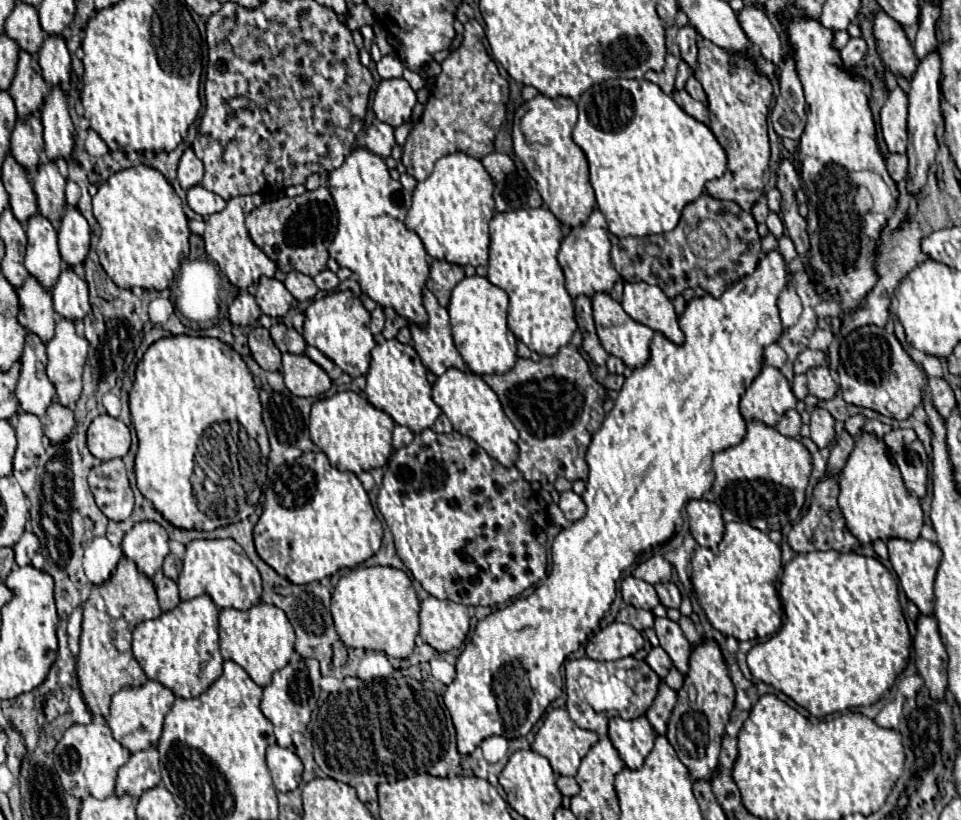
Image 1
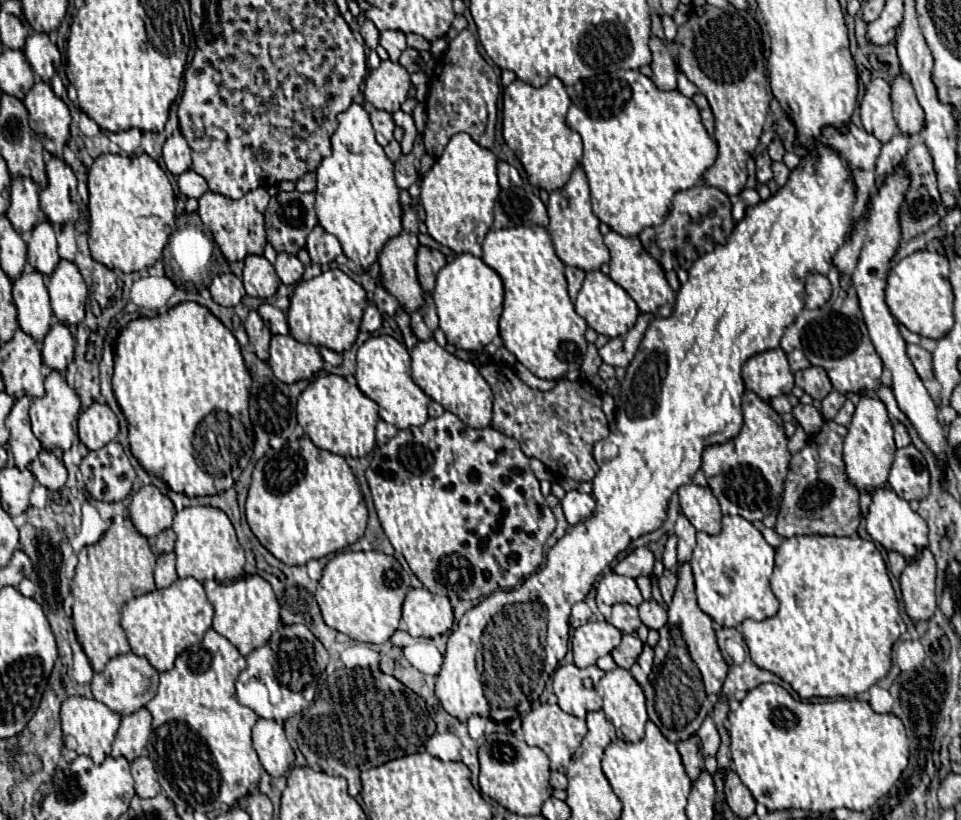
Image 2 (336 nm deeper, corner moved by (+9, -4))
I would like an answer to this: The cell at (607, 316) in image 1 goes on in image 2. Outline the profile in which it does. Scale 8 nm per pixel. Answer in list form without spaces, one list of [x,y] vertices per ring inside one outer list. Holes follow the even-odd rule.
[[[601,270],[587,272],[583,288],[579,290],[575,298],[575,312],[581,318],[585,318],[593,330],[597,330],[599,334],[611,336],[611,338],[625,334],[631,326],[635,326],[635,318],[639,316],[639,308],[635,300],[619,284],[615,284],[609,276],[605,276]]]

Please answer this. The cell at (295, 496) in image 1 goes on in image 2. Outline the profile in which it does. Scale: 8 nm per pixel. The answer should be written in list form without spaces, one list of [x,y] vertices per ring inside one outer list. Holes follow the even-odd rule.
[[[301,436],[295,442],[287,442],[281,450],[269,448],[253,468],[253,480],[245,504],[247,522],[257,540],[281,562],[289,566],[307,564],[313,558],[321,558],[343,550],[357,542],[367,526],[367,506],[361,496],[357,478],[347,466],[345,458],[329,450],[317,448],[309,436]]]

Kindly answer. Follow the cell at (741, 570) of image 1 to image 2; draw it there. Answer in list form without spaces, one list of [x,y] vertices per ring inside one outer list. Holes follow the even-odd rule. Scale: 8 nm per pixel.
[[[723,516],[723,530],[717,536],[697,532],[691,566],[699,608],[721,626],[739,626],[743,620],[763,620],[775,616],[779,600],[771,592],[769,578],[773,572],[775,550],[765,542],[761,532],[743,516]]]

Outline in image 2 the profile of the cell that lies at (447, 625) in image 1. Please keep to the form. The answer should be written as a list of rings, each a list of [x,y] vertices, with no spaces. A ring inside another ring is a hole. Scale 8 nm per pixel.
[[[411,588],[403,602],[403,622],[411,636],[433,638],[453,626],[453,608],[447,596],[431,594],[427,588]]]

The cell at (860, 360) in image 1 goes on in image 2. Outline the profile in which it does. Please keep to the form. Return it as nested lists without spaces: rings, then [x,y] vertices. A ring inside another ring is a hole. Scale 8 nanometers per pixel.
[[[827,314],[807,322],[801,330],[801,348],[813,366],[825,368],[835,390],[847,392],[873,392],[879,386],[883,362],[869,340],[867,326],[861,316]]]

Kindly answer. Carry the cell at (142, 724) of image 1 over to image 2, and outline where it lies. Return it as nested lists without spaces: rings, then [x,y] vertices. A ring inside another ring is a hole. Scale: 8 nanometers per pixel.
[[[127,652],[127,654],[119,654],[111,658],[101,672],[93,674],[91,692],[95,700],[107,704],[111,710],[123,716],[123,714],[131,714],[139,710],[139,706],[147,706],[147,702],[155,696],[157,684],[159,684],[159,672],[149,664],[149,660],[145,656]]]

